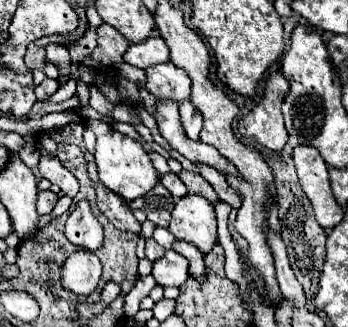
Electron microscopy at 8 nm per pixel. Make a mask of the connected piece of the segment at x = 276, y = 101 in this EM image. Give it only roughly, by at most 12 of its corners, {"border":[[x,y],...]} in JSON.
{"border":[[271,74],[263,100],[239,120],[239,134],[283,150],[283,74]]}

